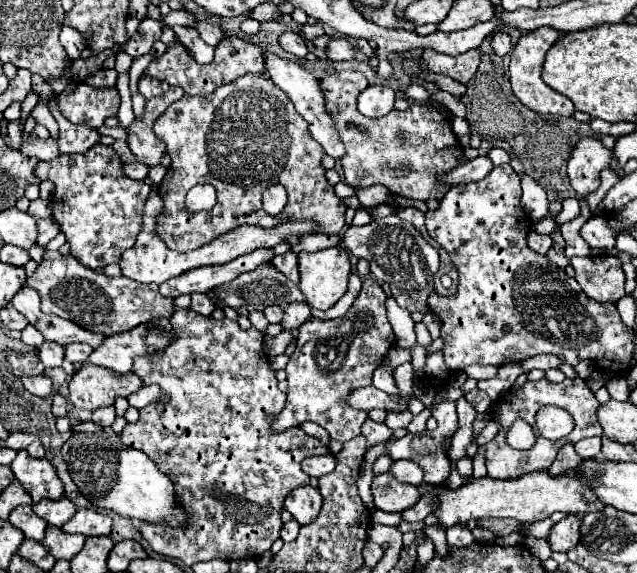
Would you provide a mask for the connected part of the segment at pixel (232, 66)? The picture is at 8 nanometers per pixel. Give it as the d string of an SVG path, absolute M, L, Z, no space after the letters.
M222 36L222 40L218 42L218 46L214 48L214 60L210 64L198 64L186 50L186 46L176 38L172 44L168 44L166 52L160 58L154 58L150 62L150 66L146 68L144 76L150 78L158 78L168 82L170 86L180 86L184 88L186 94L190 96L208 96L212 94L218 86L222 84L230 84L236 78L250 74L250 72L258 72L264 74L266 72L266 64L262 60L262 50L260 46L242 40L238 36Z

